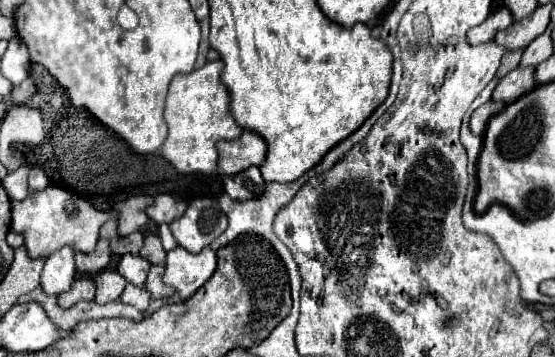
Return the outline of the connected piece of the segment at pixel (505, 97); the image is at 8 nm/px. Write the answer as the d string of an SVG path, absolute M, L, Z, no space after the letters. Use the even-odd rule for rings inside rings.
M518 67L498 81L492 93L492 101L504 101L506 105L510 105L518 101L518 97L522 97L524 93L532 91L534 87L536 87L534 67Z

